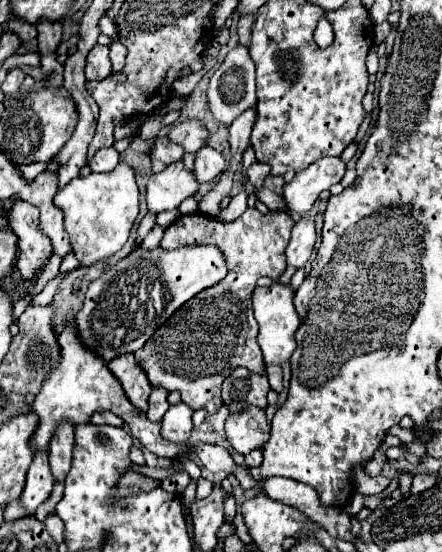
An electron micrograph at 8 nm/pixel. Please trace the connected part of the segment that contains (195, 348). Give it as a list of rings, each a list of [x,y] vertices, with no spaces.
[[[247,208],[237,220],[221,222],[207,214],[195,212],[179,216],[165,232],[161,248],[173,250],[179,244],[215,244],[225,252],[229,274],[223,282],[199,292],[179,308],[147,344],[135,352],[151,386],[163,386],[169,392],[179,390],[183,402],[193,410],[205,408],[213,414],[221,408],[221,382],[237,368],[245,366],[263,372],[263,356],[257,344],[259,324],[253,318],[251,294],[261,276],[277,280],[285,270],[285,248],[289,244],[293,220],[285,212],[261,214]]]

